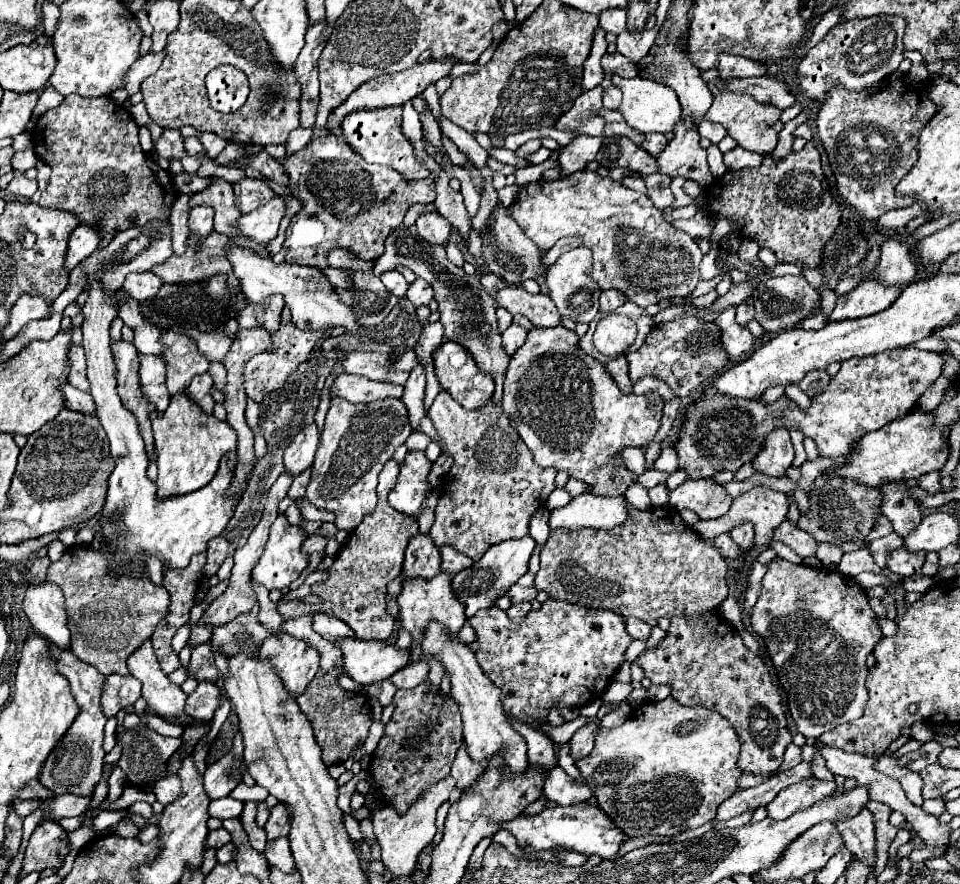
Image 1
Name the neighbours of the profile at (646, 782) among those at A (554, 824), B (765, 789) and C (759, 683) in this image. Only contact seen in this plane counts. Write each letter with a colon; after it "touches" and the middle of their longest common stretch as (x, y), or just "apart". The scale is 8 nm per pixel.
A: touches (612, 820)
B: touches (723, 801)
C: touches (721, 716)

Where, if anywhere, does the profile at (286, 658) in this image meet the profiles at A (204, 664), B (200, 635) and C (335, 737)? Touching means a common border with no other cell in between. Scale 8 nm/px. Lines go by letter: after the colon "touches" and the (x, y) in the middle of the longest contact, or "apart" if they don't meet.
A: apart
B: apart
C: touches (311, 646)

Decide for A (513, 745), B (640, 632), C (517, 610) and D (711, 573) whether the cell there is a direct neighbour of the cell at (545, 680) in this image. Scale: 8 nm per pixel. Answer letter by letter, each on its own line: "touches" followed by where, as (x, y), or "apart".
A: touches (490, 680)
B: touches (627, 629)
C: touches (512, 620)
D: touches (588, 606)

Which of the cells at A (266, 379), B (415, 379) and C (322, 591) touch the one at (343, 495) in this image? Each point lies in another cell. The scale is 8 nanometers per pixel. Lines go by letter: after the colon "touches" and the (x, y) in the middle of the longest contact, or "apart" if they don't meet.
A: apart
B: touches (408, 415)
C: touches (376, 495)

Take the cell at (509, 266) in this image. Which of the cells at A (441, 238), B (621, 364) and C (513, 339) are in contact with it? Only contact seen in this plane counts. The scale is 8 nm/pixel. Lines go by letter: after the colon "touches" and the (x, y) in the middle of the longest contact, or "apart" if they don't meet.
A: apart
B: apart
C: apart

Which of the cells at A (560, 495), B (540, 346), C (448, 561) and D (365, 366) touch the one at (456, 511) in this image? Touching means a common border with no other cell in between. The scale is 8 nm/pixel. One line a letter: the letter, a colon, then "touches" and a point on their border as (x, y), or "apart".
A: touches (548, 496)
B: touches (525, 443)
C: touches (458, 551)
D: apart

